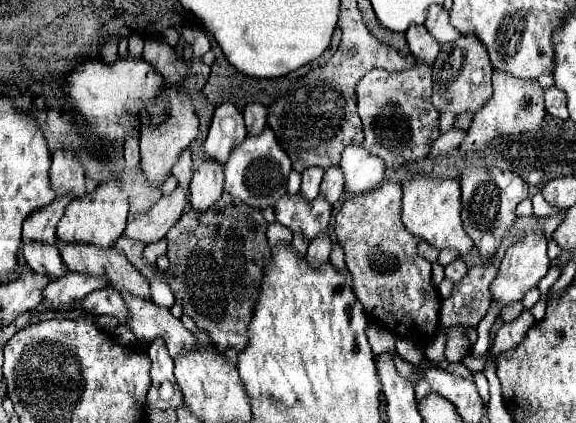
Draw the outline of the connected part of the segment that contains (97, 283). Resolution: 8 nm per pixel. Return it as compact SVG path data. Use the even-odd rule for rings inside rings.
M69 271L67 275L53 279L45 289L43 289L43 305L49 305L53 309L67 307L85 295L89 295L95 289L103 289L105 281L99 277L83 275L83 273L73 273Z

